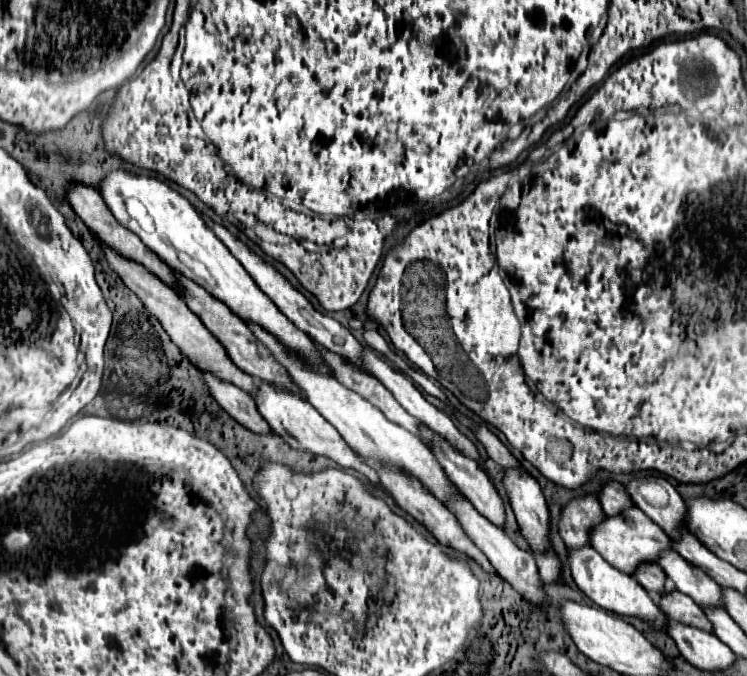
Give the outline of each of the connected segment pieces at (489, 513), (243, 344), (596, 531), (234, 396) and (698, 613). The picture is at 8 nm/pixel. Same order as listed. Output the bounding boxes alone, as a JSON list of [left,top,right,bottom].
[[420,425,506,529],[176,273,304,399],[590,507,672,575],[204,373,272,435],[658,589,712,633]]

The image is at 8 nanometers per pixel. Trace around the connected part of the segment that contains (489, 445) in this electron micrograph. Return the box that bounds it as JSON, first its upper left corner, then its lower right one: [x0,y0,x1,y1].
[476,425,520,469]

